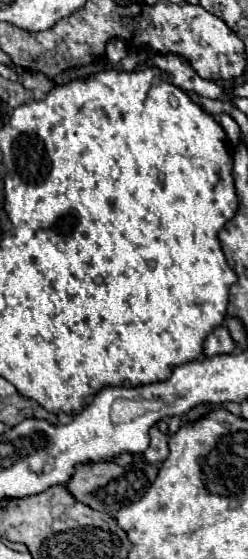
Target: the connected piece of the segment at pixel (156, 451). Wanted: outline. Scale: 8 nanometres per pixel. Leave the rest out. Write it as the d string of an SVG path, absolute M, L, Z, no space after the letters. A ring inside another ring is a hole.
M156 426L150 428L150 446L144 452L144 458L154 464L160 466L164 462L164 458L168 456L168 436L162 434Z

